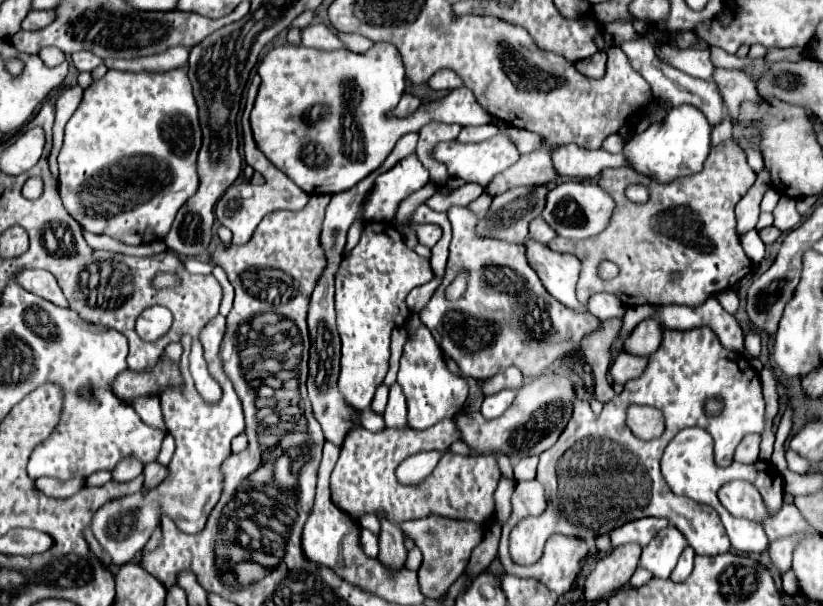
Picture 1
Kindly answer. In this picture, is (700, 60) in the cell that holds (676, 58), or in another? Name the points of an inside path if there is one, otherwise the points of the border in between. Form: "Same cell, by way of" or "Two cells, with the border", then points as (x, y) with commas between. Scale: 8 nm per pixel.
Same cell, by way of (688, 62)

